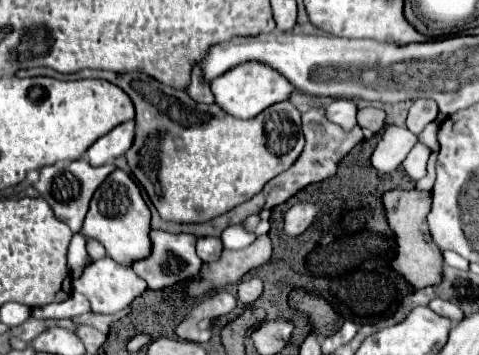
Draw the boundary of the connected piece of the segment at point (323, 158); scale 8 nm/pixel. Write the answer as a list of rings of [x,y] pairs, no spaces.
[[[315,107],[315,109],[309,109],[305,115],[303,115],[303,135],[305,135],[305,149],[301,153],[301,157],[293,163],[293,167],[289,167],[285,173],[279,173],[273,181],[269,181],[269,185],[265,185],[253,199],[241,203],[239,207],[211,219],[211,221],[205,221],[205,223],[193,223],[193,225],[181,225],[181,223],[169,223],[169,221],[163,221],[157,211],[153,209],[153,223],[151,227],[153,229],[163,229],[163,231],[171,231],[171,233],[193,233],[197,237],[207,237],[207,235],[215,235],[219,237],[221,231],[227,227],[227,225],[233,225],[233,223],[243,223],[249,215],[253,213],[259,213],[261,209],[273,209],[275,205],[281,205],[285,203],[289,197],[293,197],[299,189],[311,185],[311,183],[317,183],[317,181],[323,181],[327,177],[333,177],[337,173],[337,167],[339,167],[339,161],[357,145],[363,141],[363,133],[361,133],[361,127],[355,129],[355,131],[343,131],[339,125],[333,125],[327,121],[325,117],[325,107]]]

